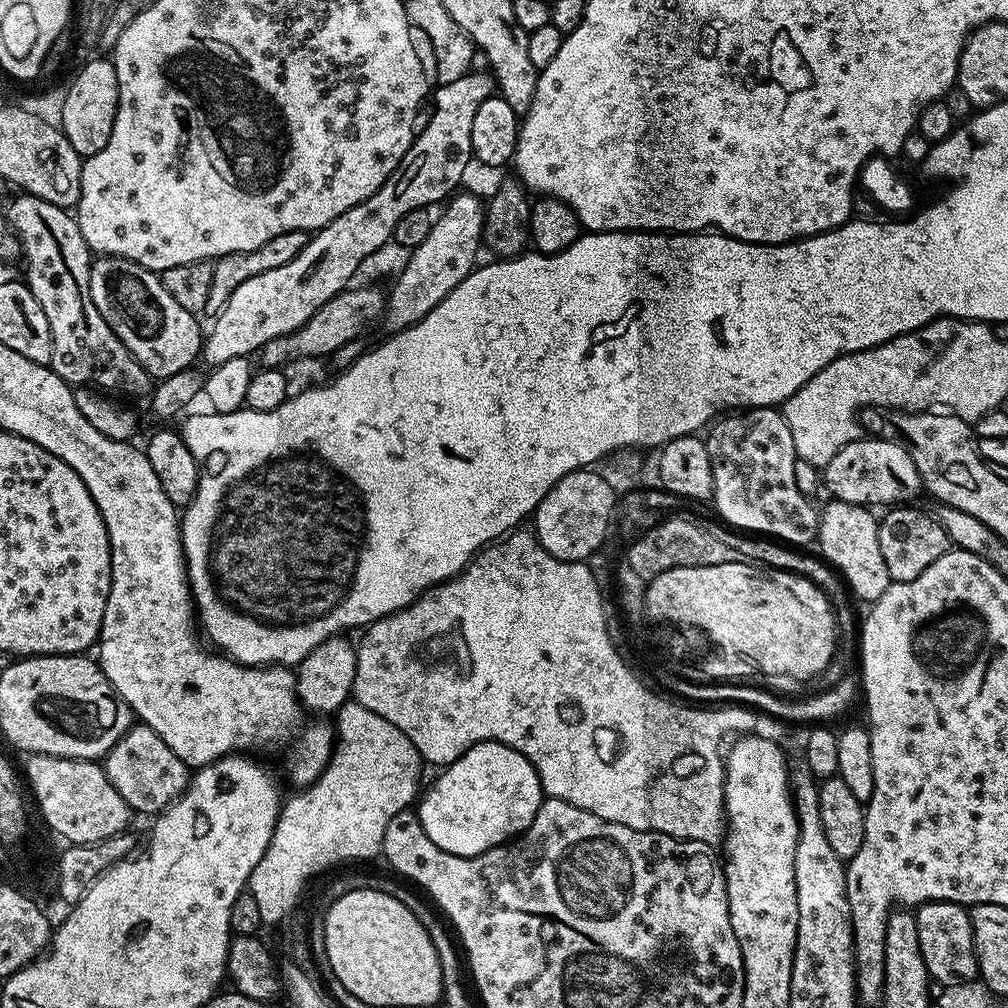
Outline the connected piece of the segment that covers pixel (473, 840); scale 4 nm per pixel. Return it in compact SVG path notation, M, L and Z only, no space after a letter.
M483 740L482 743L475 744L441 772L444 773L429 788L427 785L423 789L418 800L418 815L422 830L426 830L426 838L450 854L477 856L508 843L528 829L530 822L534 822L534 814L538 814L541 802L546 799L536 767L518 750L496 740Z

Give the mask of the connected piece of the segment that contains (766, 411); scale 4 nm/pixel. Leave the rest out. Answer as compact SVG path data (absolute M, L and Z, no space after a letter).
M775 407L770 408L749 408L747 410L737 411L735 414L724 414L719 417L707 429L706 443L708 445L708 457L710 458L710 470L712 471L712 494L711 503L716 503L716 512L728 524L733 524L733 529L739 530L744 534L759 534L764 538L775 538L777 541L783 542L788 546L808 546L808 544L817 539L820 531L820 512L818 508L812 505L813 501L806 495L802 494L802 490L798 490L797 484L794 482L794 466L797 462L797 454L794 450L794 438L790 438L790 426L786 426L786 418L783 411L777 410Z

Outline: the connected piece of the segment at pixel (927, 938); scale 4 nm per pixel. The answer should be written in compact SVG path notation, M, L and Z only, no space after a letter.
M934 902L922 904L915 909L918 926L918 946L922 946L922 958L933 981L948 988L959 983L970 983L980 974L980 963L974 946L974 930L969 909L963 904Z

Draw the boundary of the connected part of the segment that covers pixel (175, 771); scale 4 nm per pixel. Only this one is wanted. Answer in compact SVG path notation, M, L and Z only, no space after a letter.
M136 722L128 729L128 733L117 742L103 757L104 773L108 780L122 794L122 798L128 803L133 813L152 812L159 814L165 808L169 808L183 792L188 790L190 783L190 765L162 738L144 724Z

